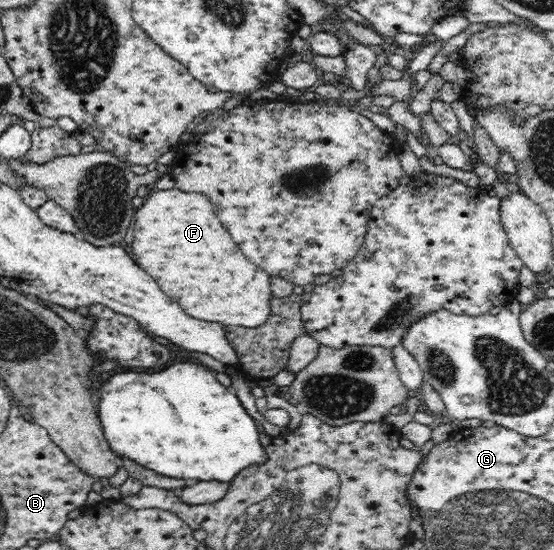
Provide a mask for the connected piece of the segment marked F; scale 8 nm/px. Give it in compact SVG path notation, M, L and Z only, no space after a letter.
M177 189L151 192L144 204L135 211L132 223L135 241L133 253L139 255L139 267L147 271L161 289L175 297L187 315L203 321L223 323L226 327L256 328L263 325L271 315L272 291L270 276L258 265L247 261L235 242L231 241L221 220L215 214L213 203L205 196Z

